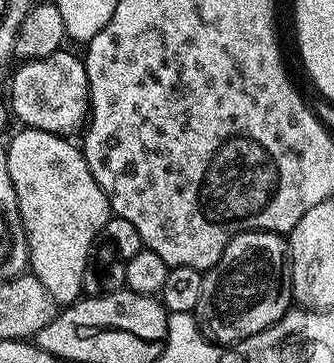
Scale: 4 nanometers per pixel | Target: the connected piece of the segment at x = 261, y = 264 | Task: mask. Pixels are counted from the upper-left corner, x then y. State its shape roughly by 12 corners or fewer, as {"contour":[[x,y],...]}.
{"contour":[[234,235],[203,272],[193,312],[220,345],[289,310],[287,244]]}

